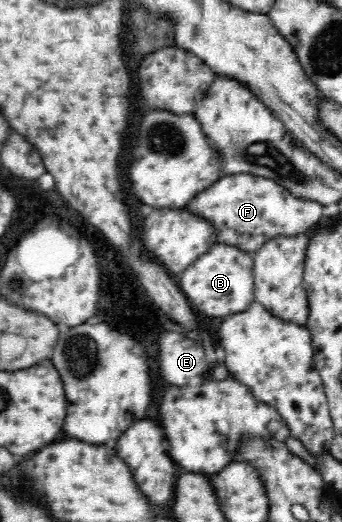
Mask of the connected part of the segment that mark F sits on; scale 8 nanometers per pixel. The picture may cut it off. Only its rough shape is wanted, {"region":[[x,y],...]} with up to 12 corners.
{"region":[[225,175],[184,208],[251,254],[321,226],[323,204],[277,180]]}

